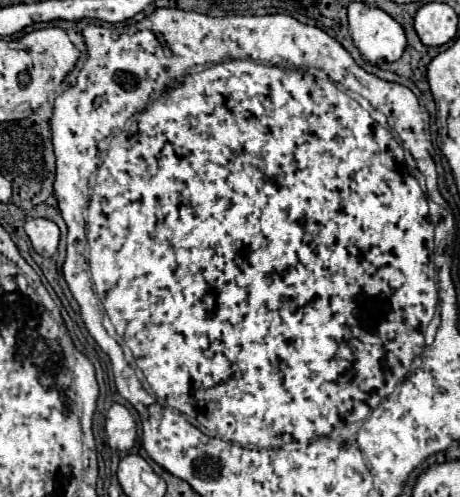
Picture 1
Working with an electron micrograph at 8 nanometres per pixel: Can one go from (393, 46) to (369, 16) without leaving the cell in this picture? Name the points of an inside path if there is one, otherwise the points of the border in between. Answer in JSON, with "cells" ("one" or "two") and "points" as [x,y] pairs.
{"cells":"one","points":[[372,43]]}

